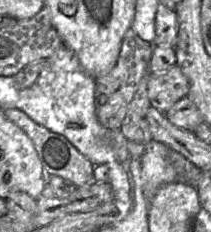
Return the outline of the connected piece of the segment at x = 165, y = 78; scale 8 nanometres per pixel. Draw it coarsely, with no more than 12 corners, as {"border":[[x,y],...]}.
{"border":[[177,65],[150,74],[151,106],[165,114],[186,97],[188,79]]}

